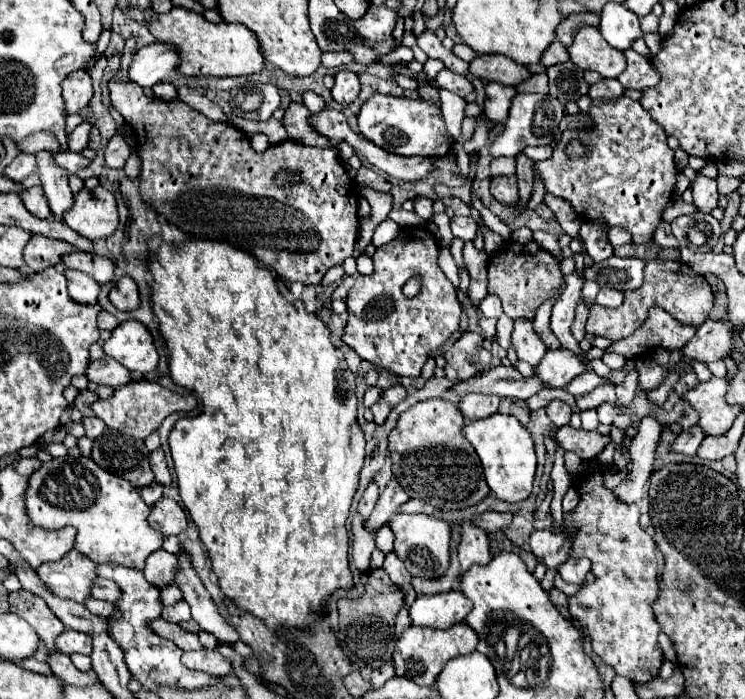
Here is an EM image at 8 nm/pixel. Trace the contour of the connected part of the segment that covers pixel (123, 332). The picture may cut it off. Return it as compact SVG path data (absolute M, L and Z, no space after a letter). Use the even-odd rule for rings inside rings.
M137 319L123 321L111 339L103 345L105 353L115 357L119 363L129 367L129 371L151 373L159 363L159 353L155 341L145 323Z

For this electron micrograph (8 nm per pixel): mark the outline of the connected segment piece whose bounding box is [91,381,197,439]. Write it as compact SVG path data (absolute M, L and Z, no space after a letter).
M131 381L115 391L111 399L99 399L91 405L97 417L105 421L107 427L115 431L123 431L135 439L145 439L153 431L157 431L165 417L175 411L193 411L197 407L197 399L193 395L177 395L155 381Z

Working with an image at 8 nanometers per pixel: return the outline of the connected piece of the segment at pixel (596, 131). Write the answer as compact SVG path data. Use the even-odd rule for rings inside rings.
M629 97L593 101L589 117L595 123L591 131L563 131L553 157L535 163L535 169L547 191L569 201L581 217L603 219L609 227L625 227L631 231L633 243L651 243L661 223L661 211L675 189L677 169L673 149L667 145L667 135L639 101ZM571 139L579 139L587 147L585 157L573 159L565 153Z

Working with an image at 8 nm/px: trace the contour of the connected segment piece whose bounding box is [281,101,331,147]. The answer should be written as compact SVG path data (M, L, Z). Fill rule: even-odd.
M289 103L289 107L285 109L285 115L281 119L281 123L285 125L289 139L299 141L303 145L313 145L313 147L331 147L327 143L327 139L323 139L321 135L315 135L315 131L311 131L311 127L307 129L307 113L309 109L303 103Z

